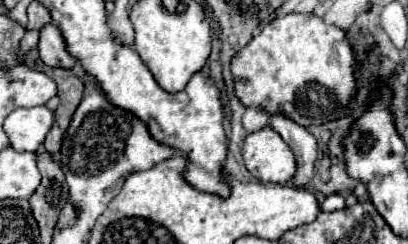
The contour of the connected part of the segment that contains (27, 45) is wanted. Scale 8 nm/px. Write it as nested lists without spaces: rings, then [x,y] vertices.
[[[27,31],[27,33],[23,35],[23,39],[21,39],[21,43],[19,43],[19,51],[17,51],[17,61],[19,61],[19,63],[25,61],[27,53],[29,53],[33,47],[37,47],[37,41],[39,41],[39,31]]]

